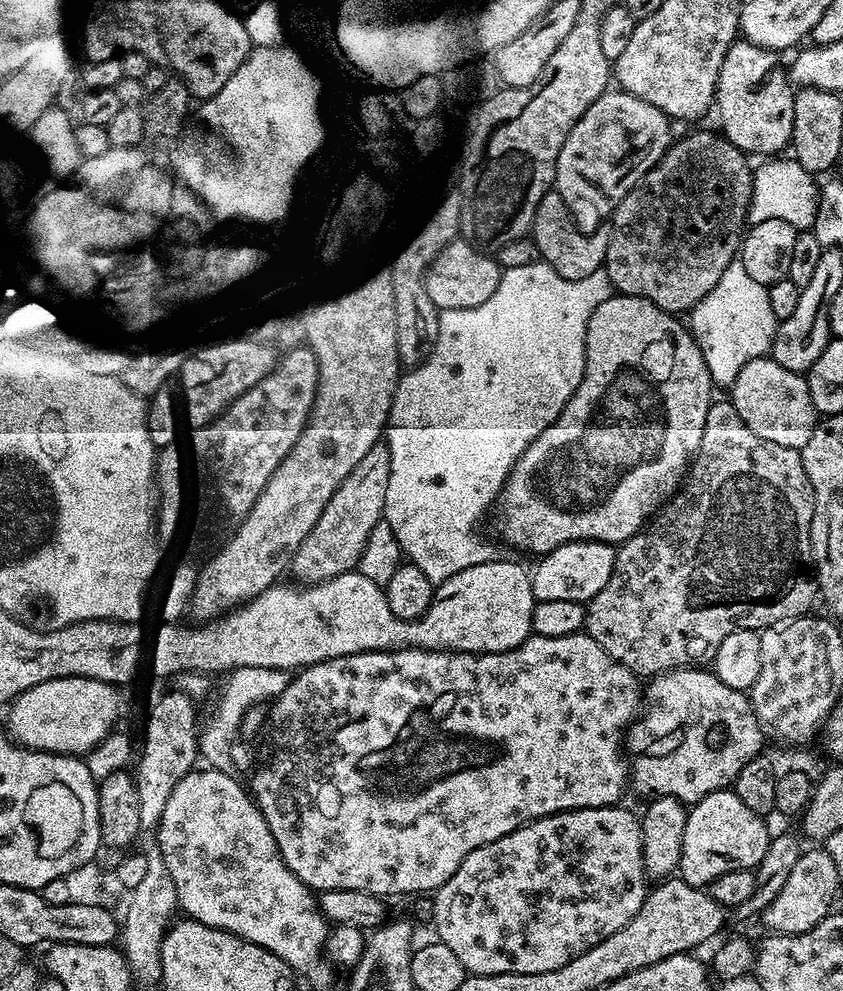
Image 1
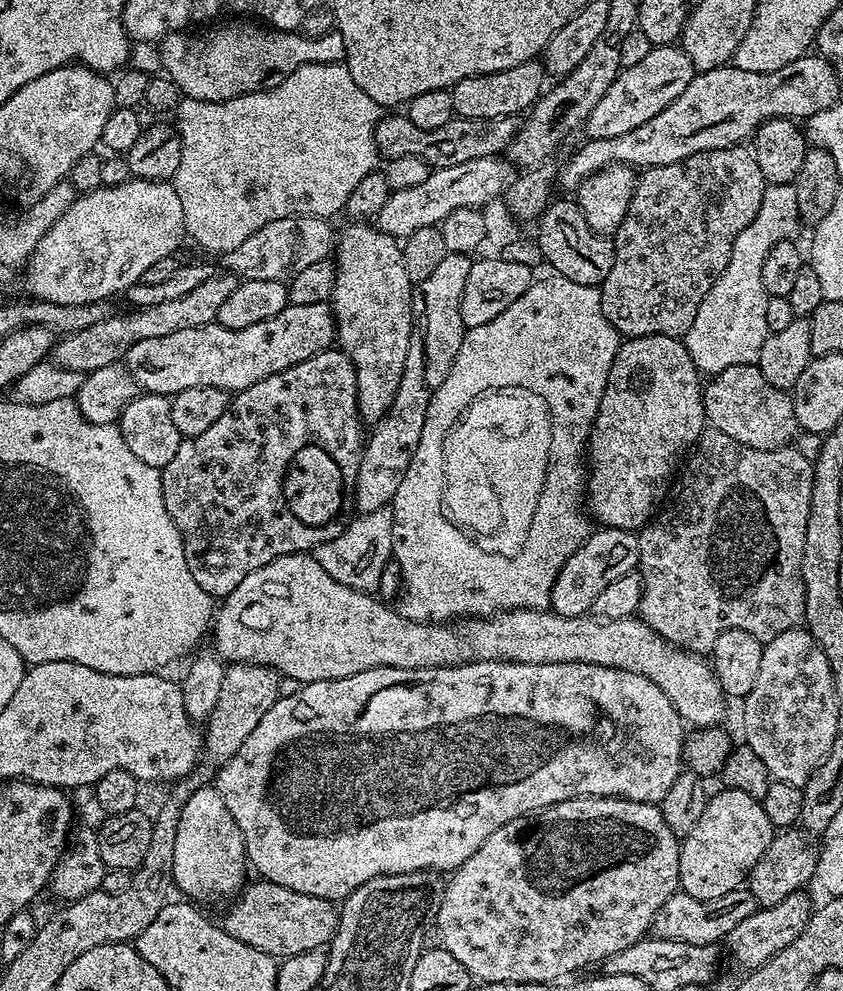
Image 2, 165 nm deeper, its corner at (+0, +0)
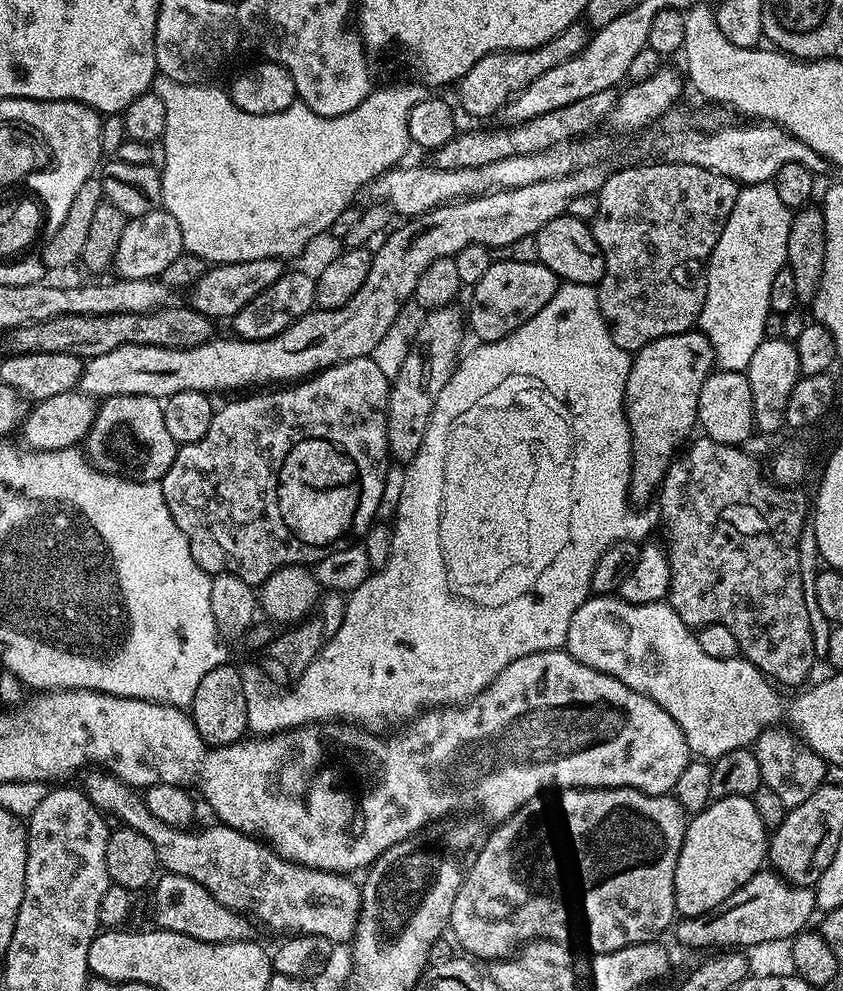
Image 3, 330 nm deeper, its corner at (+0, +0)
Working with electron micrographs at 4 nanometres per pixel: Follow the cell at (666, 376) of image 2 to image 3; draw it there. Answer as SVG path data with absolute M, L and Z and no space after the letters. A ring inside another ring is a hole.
M699 330L658 338L632 356L630 378L624 387L624 413L632 431L632 473L628 483L628 494L633 501L639 502L650 496L655 497L659 493L668 467L681 451L685 441L693 435L692 427L694 429L697 427L698 394L702 394L702 386L713 371L715 363L716 356L712 352L710 342Z

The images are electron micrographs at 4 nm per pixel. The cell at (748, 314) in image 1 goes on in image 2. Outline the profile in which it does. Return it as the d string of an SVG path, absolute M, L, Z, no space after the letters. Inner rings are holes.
M768 184L762 194L758 212L734 242L732 260L726 262L726 270L722 270L714 286L710 286L706 298L702 298L694 326L690 326L690 330L682 337L697 372L715 374L730 366L756 364L759 361L762 342L766 342L769 333L766 326L769 295L762 286L760 271L736 272L736 267L741 264L748 268L752 263L753 267L764 260L778 242L793 239L797 235L795 232L801 231L801 228L795 187L792 184Z

